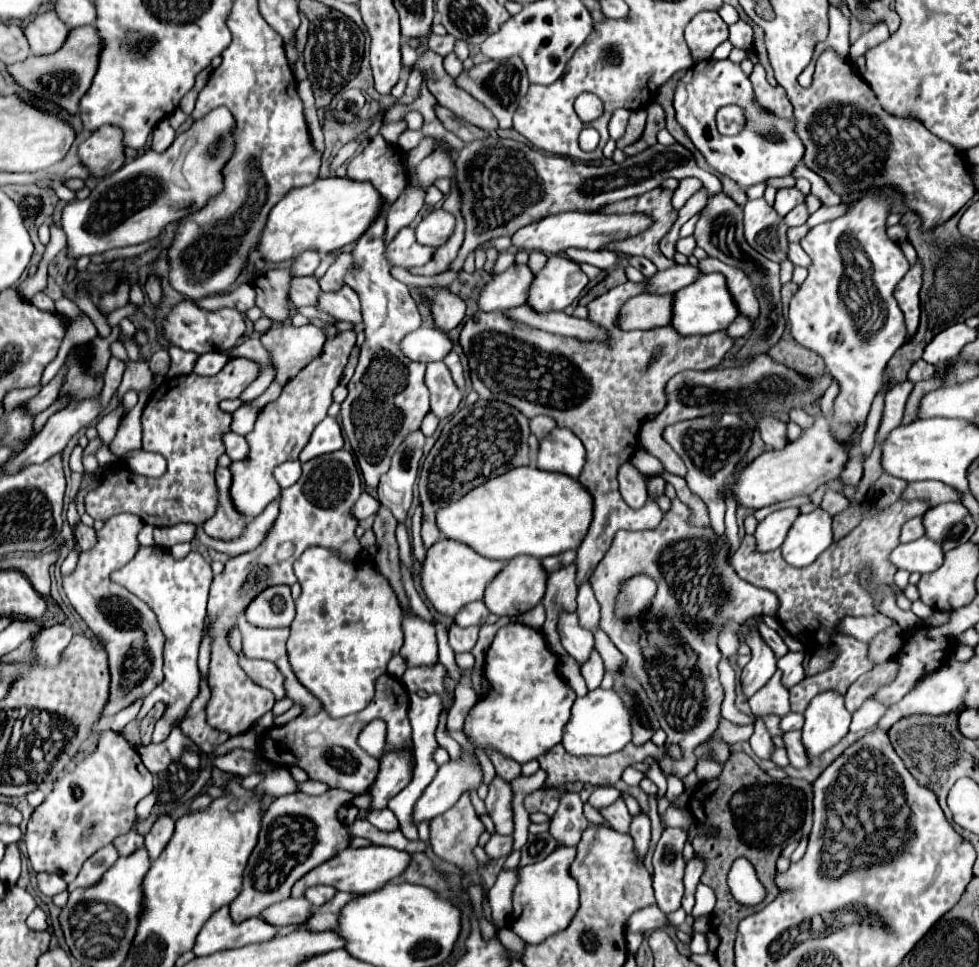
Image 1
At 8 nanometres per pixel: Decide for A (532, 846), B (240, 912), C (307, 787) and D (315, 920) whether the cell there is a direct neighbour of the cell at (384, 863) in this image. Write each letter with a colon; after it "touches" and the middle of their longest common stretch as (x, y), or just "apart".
A: apart
B: touches (315, 868)
C: apart
D: touches (349, 892)

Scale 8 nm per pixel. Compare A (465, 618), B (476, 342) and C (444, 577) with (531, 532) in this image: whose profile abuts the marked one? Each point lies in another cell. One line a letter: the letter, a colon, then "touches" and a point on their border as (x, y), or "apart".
A: apart
B: touches (592, 510)
C: touches (473, 549)

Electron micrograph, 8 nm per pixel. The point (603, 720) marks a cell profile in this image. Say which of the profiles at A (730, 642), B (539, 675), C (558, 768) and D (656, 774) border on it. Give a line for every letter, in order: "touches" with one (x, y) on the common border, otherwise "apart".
A: apart
B: touches (569, 719)
C: touches (591, 754)
D: apart

